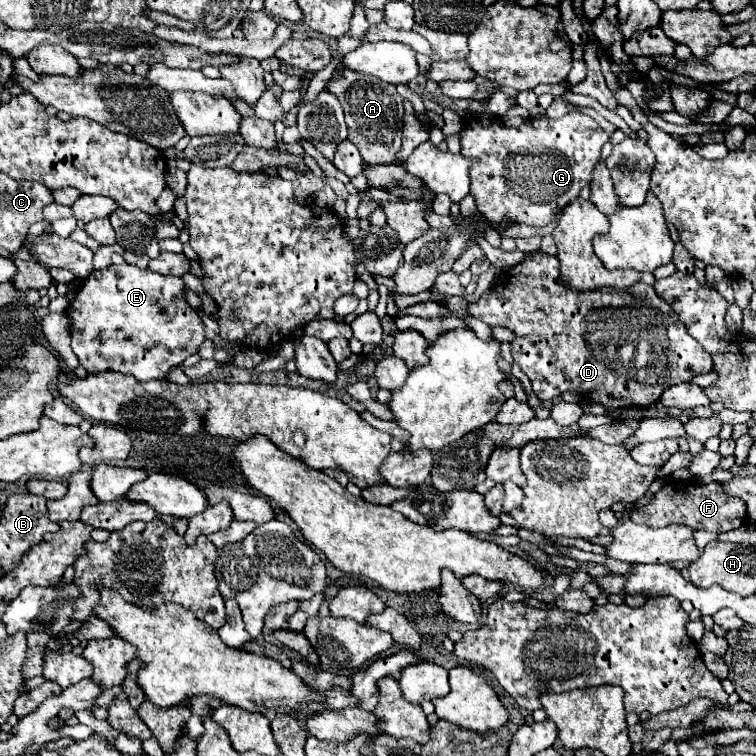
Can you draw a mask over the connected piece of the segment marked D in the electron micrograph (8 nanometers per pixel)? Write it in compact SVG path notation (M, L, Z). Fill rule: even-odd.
M544 252L528 254L516 266L500 272L496 284L478 300L468 302L466 310L474 318L490 326L508 328L514 334L514 340L510 342L514 362L530 378L532 392L542 402L554 400L572 390L590 400L594 398L594 402L602 404L604 408L646 408L658 402L662 392L670 386L690 382L694 376L712 370L708 352L704 352L704 348L700 348L700 344L692 336L688 336L684 324L676 320L672 308L668 308L668 304L664 304L664 300L656 296L652 286L634 284L628 292L616 292L610 288L592 292L568 292L558 280L556 256L548 256Z

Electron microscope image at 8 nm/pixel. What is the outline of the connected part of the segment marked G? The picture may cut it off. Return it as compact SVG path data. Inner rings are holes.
M484 110L484 112L466 116L464 128L460 130L460 142L462 142L460 154L478 160L470 168L470 178L472 178L470 192L476 198L478 210L486 218L494 222L512 220L515 224L546 226L554 220L558 210L562 210L568 202L576 200L580 190L590 184L592 168L600 160L602 146L608 142L608 138L610 136L590 116L582 112L568 112L558 120L548 116L528 118L520 126L506 126L502 118Z

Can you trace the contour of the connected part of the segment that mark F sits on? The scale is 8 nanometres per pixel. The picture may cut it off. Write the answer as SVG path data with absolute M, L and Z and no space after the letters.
M666 482L654 498L632 516L632 522L648 524L648 526L668 526L668 524L686 524L696 530L708 532L728 532L746 522L746 508L736 500L730 498L718 482L710 482L704 486L696 486L690 482Z

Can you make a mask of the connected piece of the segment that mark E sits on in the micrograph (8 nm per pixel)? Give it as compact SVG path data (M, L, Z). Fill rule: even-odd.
M122 264L122 266L108 266L104 270L92 270L80 284L78 292L72 296L72 300L68 302L68 308L66 308L66 316L70 318L70 338L72 338L72 350L74 354L78 356L80 364L88 370L88 372L102 372L104 368L112 368L112 370L118 370L118 372L132 372L132 376L140 382L146 382L146 380L162 380L166 378L166 372L174 366L180 366L190 354L196 354L200 344L204 342L204 324L200 320L200 316L196 314L196 310L192 310L188 306L188 302L184 300L184 294L182 294L182 278L172 278L172 276L162 276L158 272L152 272L148 268L138 268L138 266L130 266L130 264Z

